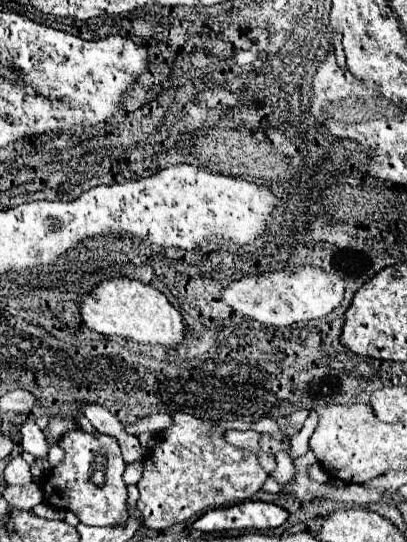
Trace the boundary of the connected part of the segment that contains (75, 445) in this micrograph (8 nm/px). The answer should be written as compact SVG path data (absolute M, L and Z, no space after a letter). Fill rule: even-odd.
M73 430L61 436L59 446L65 456L43 478L43 502L53 508L71 510L89 526L123 524L127 520L127 484L123 482L125 462L117 440L99 432L87 434L85 430Z

